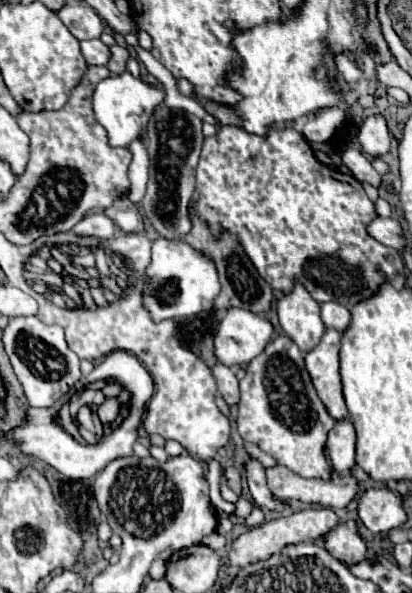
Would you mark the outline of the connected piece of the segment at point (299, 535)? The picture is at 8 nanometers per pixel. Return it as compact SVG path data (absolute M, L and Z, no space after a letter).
M310 508L310 510L302 510L302 512L294 512L290 516L280 516L274 518L270 522L264 522L256 528L250 528L248 532L240 534L234 542L232 548L228 552L228 564L236 566L236 568L244 568L248 564L260 562L270 558L272 554L280 552L284 546L288 544L298 544L298 542L306 542L306 540L316 540L320 536L324 536L328 530L332 530L338 524L338 516L330 510L330 508Z

